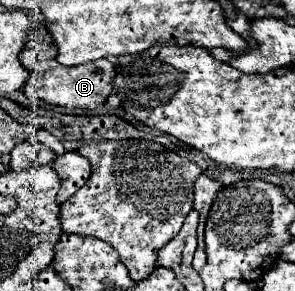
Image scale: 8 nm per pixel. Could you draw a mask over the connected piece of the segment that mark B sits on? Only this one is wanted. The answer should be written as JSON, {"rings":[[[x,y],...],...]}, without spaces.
{"rings":[[[40,44],[38,50],[38,62],[34,66],[34,70],[30,72],[24,92],[28,94],[28,98],[38,100],[42,98],[48,104],[56,104],[56,106],[68,106],[68,108],[96,108],[100,104],[106,102],[106,98],[114,92],[114,76],[116,76],[116,66],[108,60],[96,60],[92,64],[82,64],[82,66],[62,66],[56,60],[58,48],[54,44]]]}

